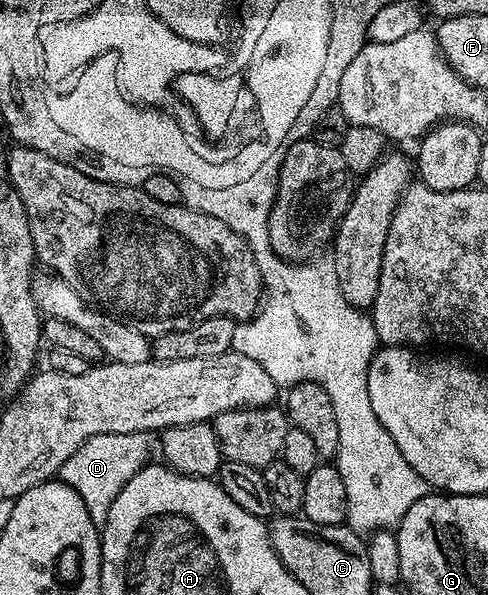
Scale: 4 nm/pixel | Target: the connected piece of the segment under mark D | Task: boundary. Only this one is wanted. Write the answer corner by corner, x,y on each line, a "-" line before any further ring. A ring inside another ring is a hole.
145,431
97,434
83,442
77,452
65,461
59,474
60,480
74,489
85,502
95,527
103,527
118,493
147,465
151,457
151,439
152,434

